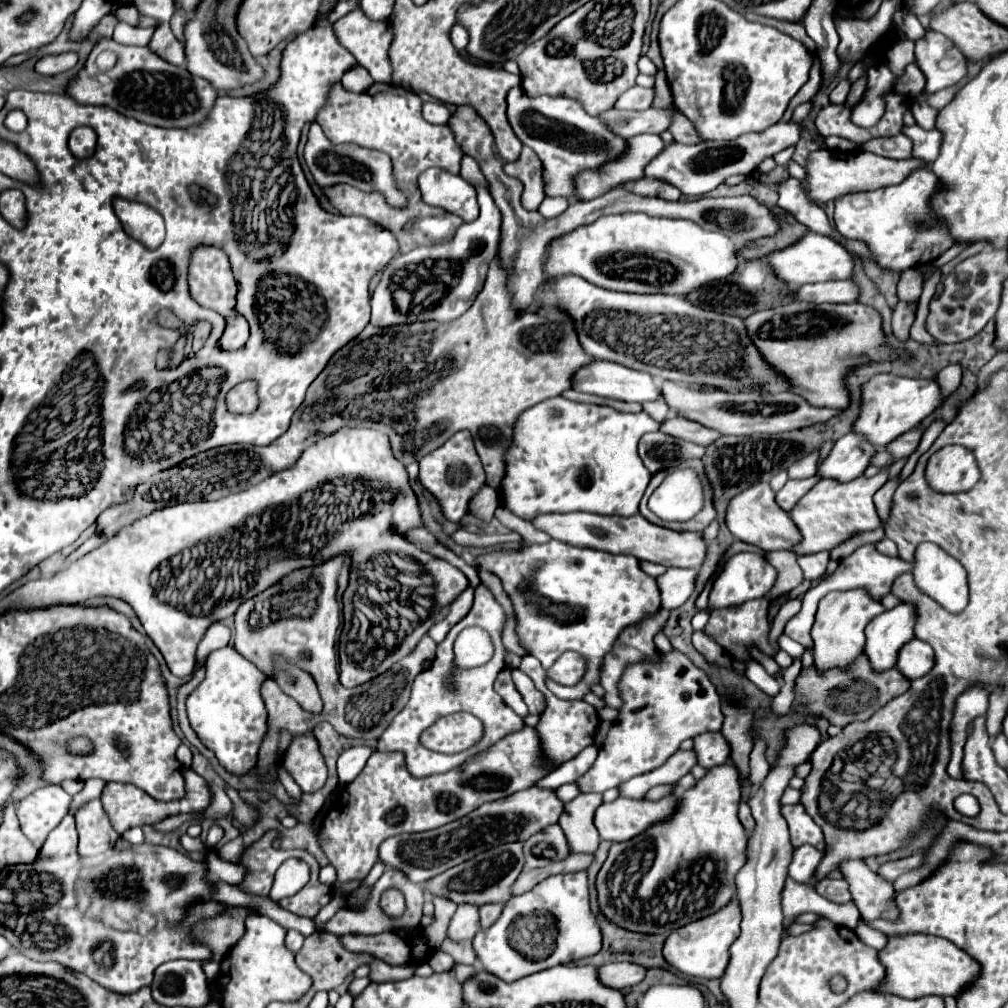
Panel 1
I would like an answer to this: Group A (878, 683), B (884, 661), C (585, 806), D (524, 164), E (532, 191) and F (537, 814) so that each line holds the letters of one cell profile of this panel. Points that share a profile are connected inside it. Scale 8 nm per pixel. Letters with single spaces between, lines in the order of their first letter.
A
B
C
D E
F

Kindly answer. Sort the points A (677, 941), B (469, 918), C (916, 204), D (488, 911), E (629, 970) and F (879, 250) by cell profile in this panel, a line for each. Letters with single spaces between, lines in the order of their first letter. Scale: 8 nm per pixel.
A
B
C F
D
E

